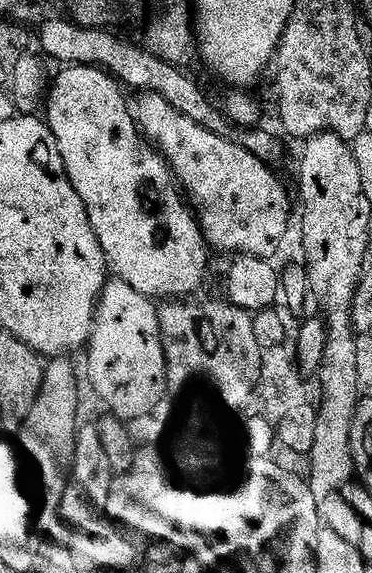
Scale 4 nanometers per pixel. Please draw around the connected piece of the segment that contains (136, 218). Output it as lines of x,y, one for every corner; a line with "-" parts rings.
68,65
60,70
56,77
54,74
49,85
49,92
45,97
45,110
47,109
45,120
57,139
57,145
65,163
67,178
73,183
77,195
81,195
81,199
85,203
89,223
101,243
110,268
119,277
125,279
131,287
137,287
137,291
141,291
141,295
152,299
160,299
159,297
163,297
162,299
187,299
198,294
195,292
198,291
199,284
207,277
207,253
209,254
207,240
203,238
203,226
200,225
199,218
194,208
189,204
188,198
181,192
180,186
175,180
175,174
171,172
171,166
167,164
167,158
145,136
129,101
127,105
126,95
128,96
128,94
125,92
124,86
106,69
100,69
93,65

